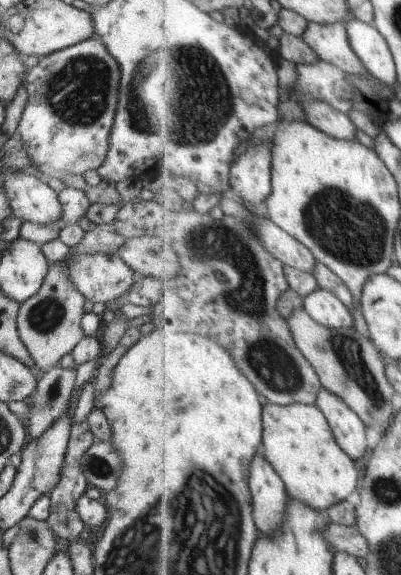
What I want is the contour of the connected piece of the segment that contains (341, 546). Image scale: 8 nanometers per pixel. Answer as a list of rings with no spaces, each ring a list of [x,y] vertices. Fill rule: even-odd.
[[[330,522],[324,530],[324,536],[334,546],[335,553],[346,552],[356,557],[369,558],[370,546],[356,524],[354,526],[342,526]]]

